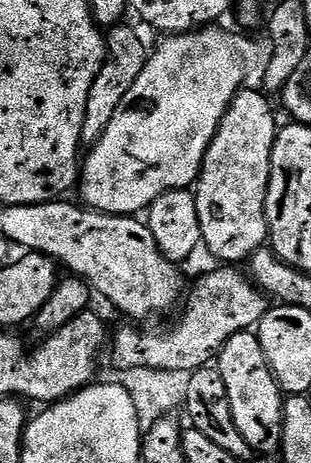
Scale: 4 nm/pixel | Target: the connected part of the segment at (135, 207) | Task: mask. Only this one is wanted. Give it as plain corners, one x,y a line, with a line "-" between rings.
198,28
183,34
169,34
168,36
162,37
165,39
163,39
157,47
155,45
152,47
147,64
143,68
143,72
139,74
139,80
135,80
131,92
127,92
127,96
123,96
123,104
119,104
119,108
115,112
111,124
107,124
103,136
99,136
99,140
88,147
89,155
87,155
86,158
84,155
83,161
79,166
79,190
81,186
82,198
80,198
80,201
84,203
88,209
97,210
101,214
137,216
142,213
140,210
145,210
150,205
149,218
147,217
149,230
155,236
157,246
163,252
163,256
174,264
184,263
184,258
191,257
192,254
196,252
197,246
199,250
199,247
202,245
197,196
190,187
196,183
197,178
201,174
201,165
205,159
205,153
209,151
209,146
213,142
214,136
217,134
218,124
223,120
225,113
228,112
229,105
233,102
234,96
246,85
245,49
249,46
248,40
240,38
237,34
232,34
229,30
213,29
217,28

